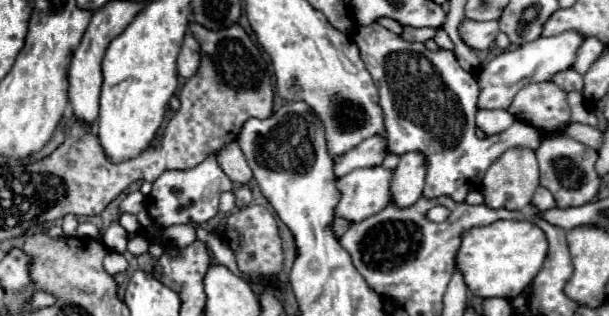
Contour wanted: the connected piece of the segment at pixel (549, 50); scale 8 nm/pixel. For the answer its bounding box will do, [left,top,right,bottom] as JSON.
[478,31,584,109]

